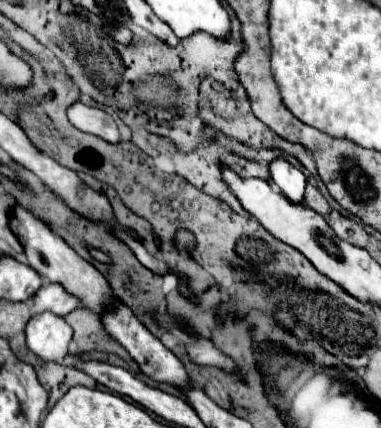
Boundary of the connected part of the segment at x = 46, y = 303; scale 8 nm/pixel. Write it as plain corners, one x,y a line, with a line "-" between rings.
42,285
40,291
34,295
34,313
42,313
42,311
52,311
60,317
64,317
66,313
78,309
78,297
68,297
70,293
66,293
66,289
62,289
62,285

